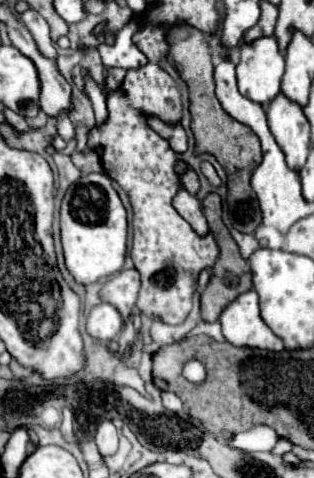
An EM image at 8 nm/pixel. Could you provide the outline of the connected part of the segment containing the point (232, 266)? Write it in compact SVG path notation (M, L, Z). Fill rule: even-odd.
M215 192L207 194L207 196L201 200L201 206L203 206L203 214L205 214L207 222L209 222L209 230L213 232L213 236L215 236L215 240L217 240L217 244L219 244L219 250L221 250L221 252L219 252L219 258L217 258L217 262L215 262L215 266L211 268L211 280L209 280L209 284L205 286L205 290L201 292L201 316L203 316L205 322L215 322L215 320L219 318L221 310L223 310L229 302L233 302L239 294L247 292L253 284L251 284L251 270L249 270L249 264L247 264L247 260L241 258L235 240L231 238L229 230L225 228L225 224L223 224L223 220L221 220L221 198L219 198L219 194L215 194Z

